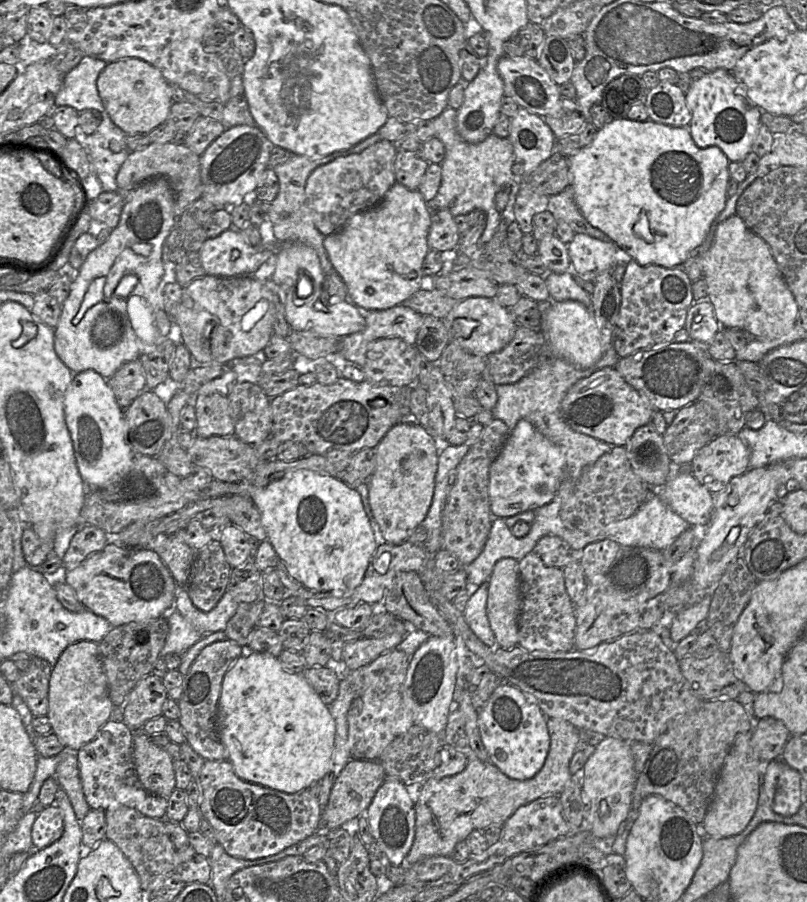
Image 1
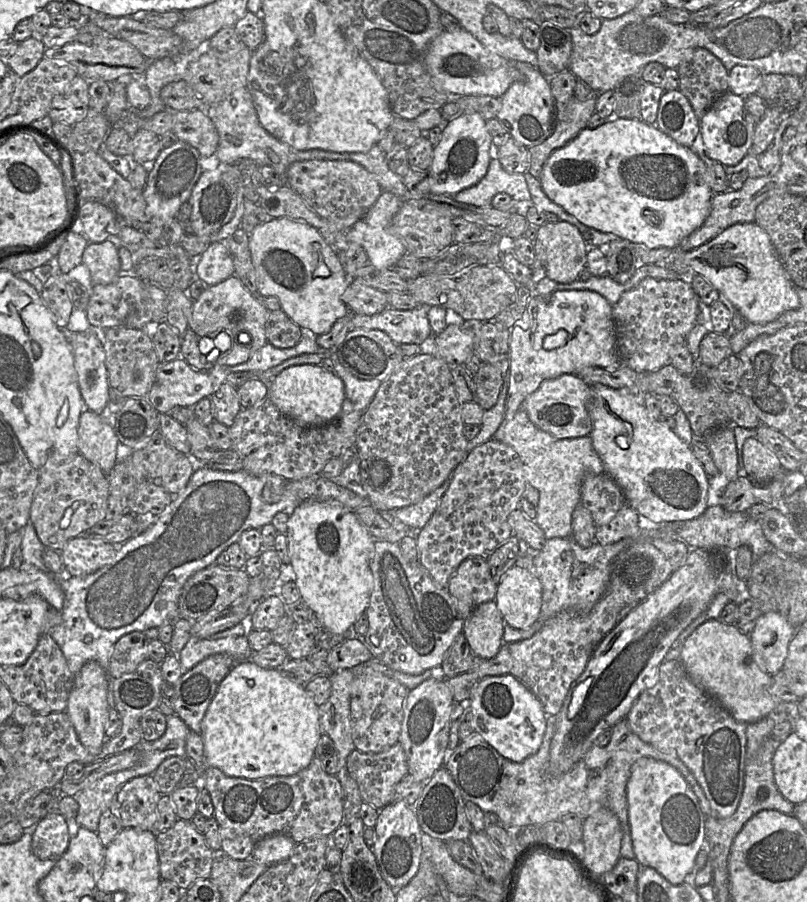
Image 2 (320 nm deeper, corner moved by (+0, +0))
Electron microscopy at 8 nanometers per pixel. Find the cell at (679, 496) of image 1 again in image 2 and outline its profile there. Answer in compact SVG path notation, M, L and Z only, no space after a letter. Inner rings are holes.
M600 383L590 386L592 445L603 463L605 472L621 488L626 503L654 523L688 521L703 514L707 509L708 476L690 445L682 442L674 431L651 417L643 402L637 401L627 389L614 389Z

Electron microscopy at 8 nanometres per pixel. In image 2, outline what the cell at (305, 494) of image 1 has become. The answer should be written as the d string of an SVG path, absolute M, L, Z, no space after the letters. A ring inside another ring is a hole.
M306 500L300 503L287 522L286 537L293 577L301 599L332 634L348 635L358 618L366 612L373 590L371 562L375 542L353 512L339 502Z

